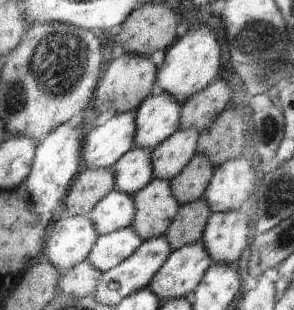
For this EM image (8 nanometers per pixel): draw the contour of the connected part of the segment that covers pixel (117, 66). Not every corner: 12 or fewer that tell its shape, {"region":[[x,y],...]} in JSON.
{"region":[[135,54],[107,64],[98,108],[131,113],[152,96],[158,68]]}

